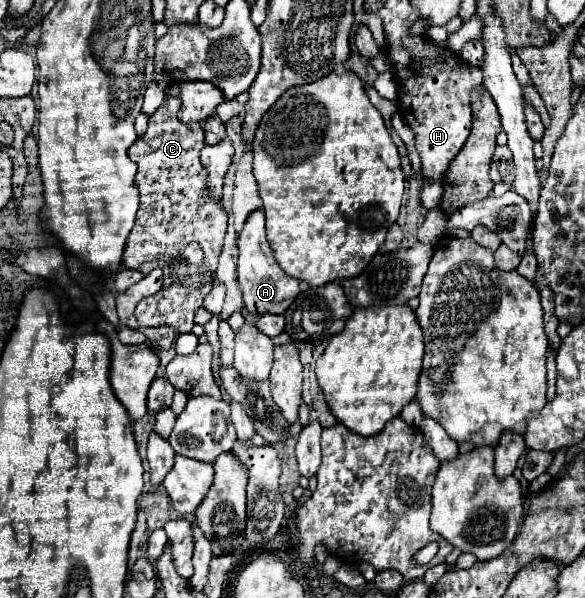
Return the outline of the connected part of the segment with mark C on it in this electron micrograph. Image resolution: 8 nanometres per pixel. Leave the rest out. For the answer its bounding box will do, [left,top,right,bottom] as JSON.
[122,96,228,332]

